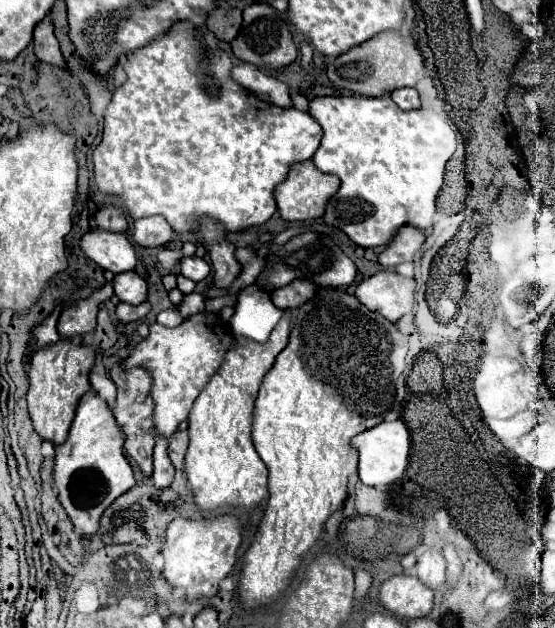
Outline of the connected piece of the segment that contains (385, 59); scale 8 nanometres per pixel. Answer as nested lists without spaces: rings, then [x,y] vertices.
[[[383,31],[381,35],[375,35],[373,39],[335,57],[327,67],[327,77],[337,89],[365,97],[381,97],[401,87],[415,87],[417,81],[425,77],[425,65],[411,35],[405,37],[399,31]]]

